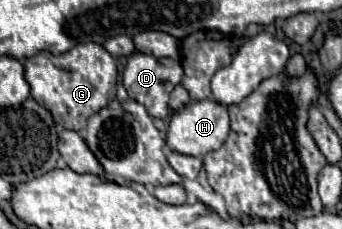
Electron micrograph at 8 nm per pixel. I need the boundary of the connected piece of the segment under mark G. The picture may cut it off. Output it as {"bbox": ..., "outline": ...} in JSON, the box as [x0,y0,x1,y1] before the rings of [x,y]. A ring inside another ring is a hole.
{"bbox":[25,43,117,131],"outline":[[[83,43],[59,57],[45,51],[25,59],[25,79],[31,87],[31,97],[51,111],[59,127],[83,131],[87,119],[115,99],[117,65],[101,45]]]}

